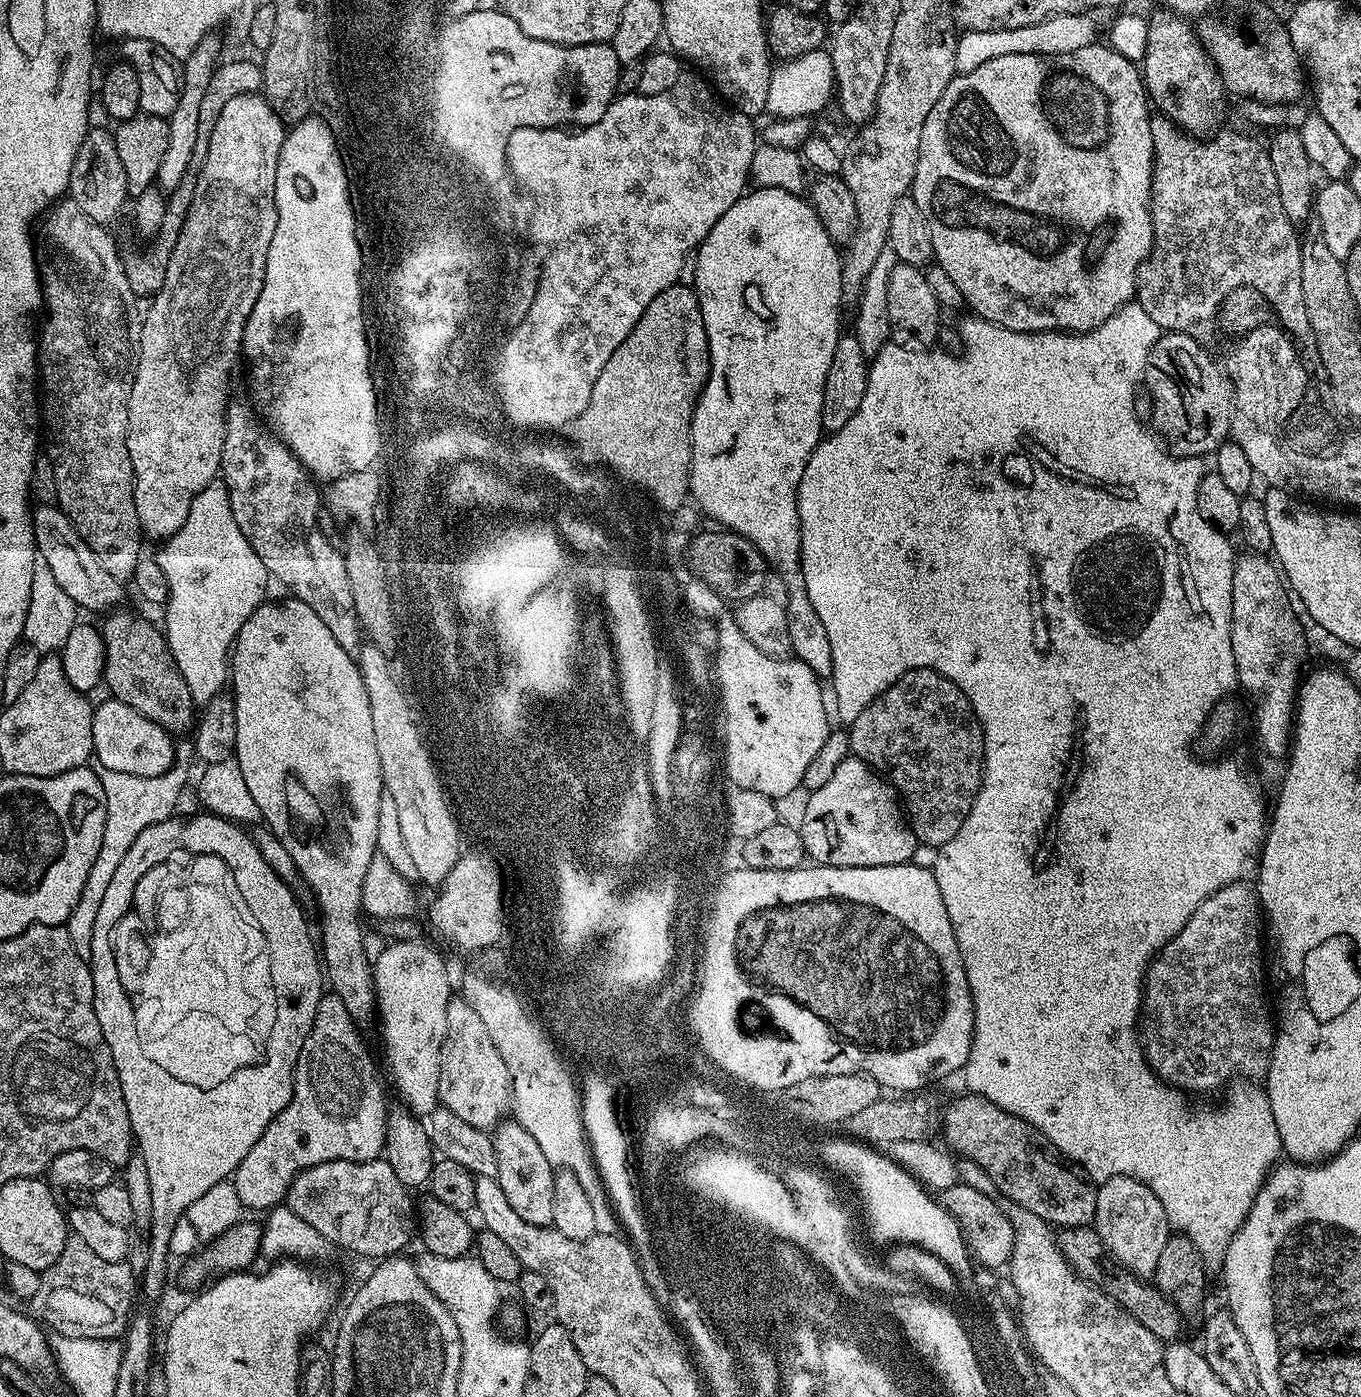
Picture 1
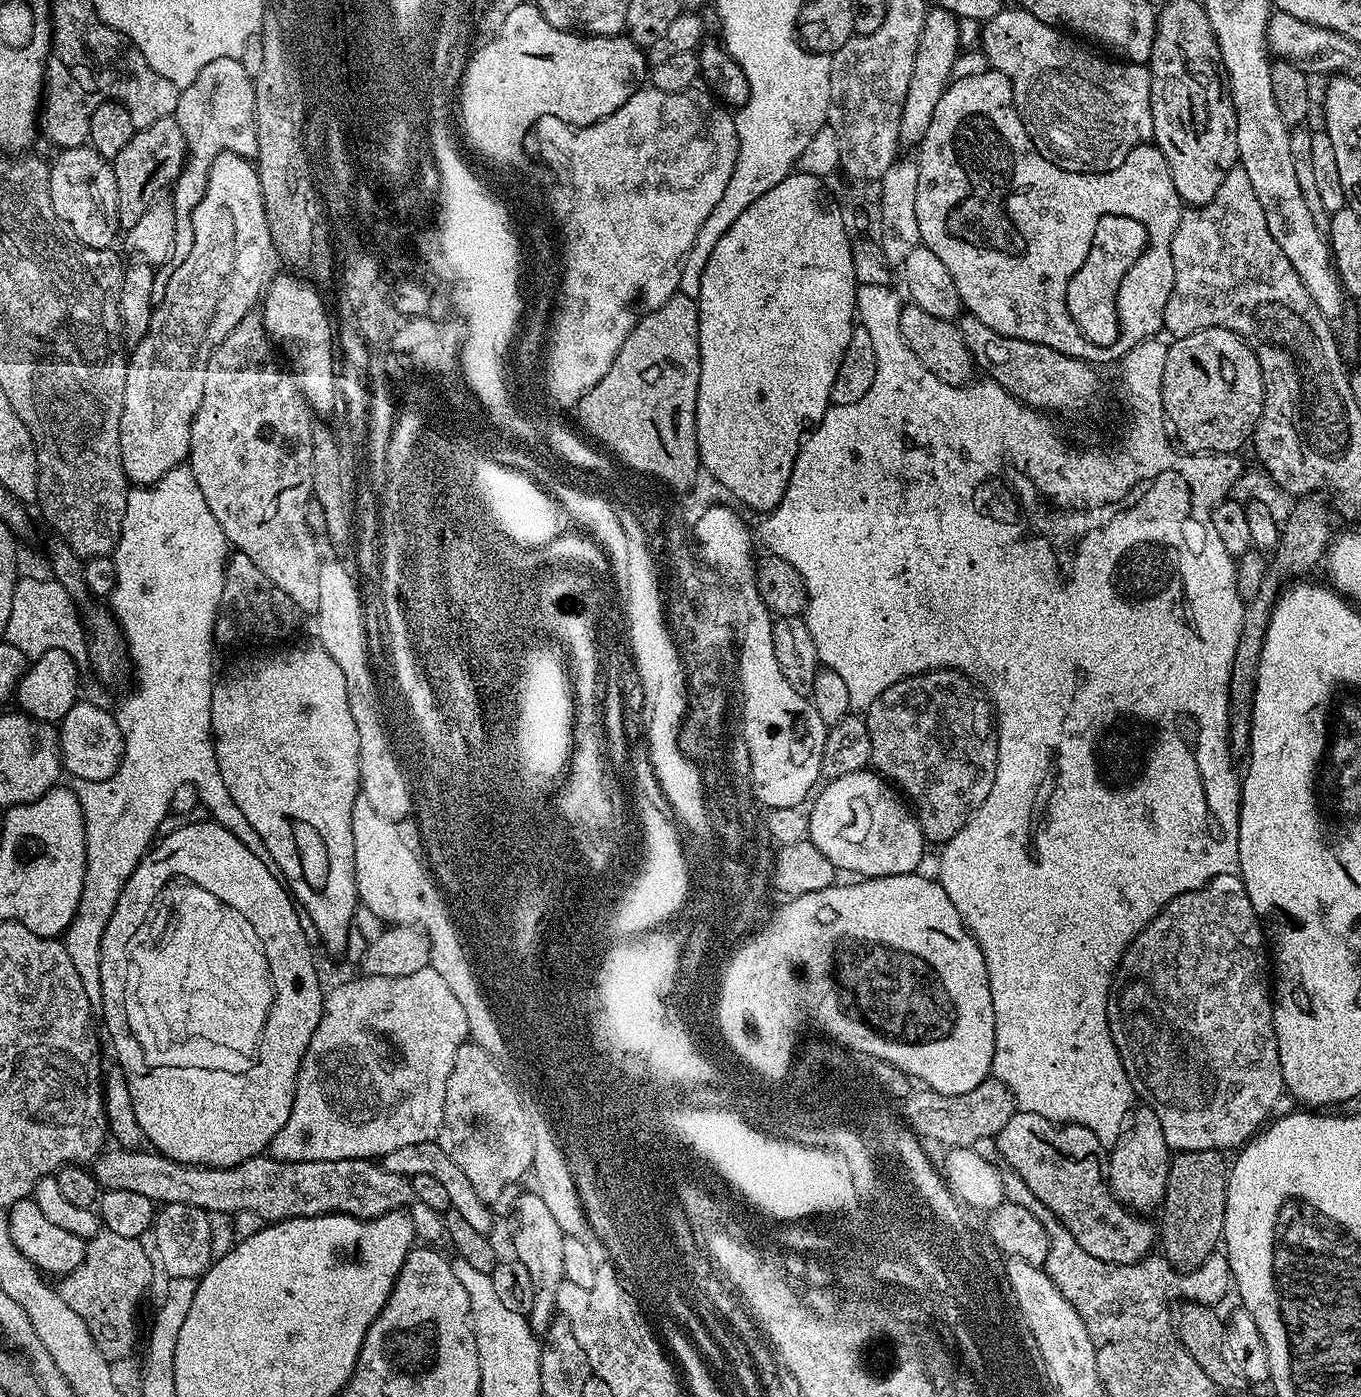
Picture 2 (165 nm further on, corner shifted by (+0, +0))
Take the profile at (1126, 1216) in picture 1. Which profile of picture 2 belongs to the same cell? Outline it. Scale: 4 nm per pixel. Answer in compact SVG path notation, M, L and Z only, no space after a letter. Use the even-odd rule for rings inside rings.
M1137 1107L1123 1134L1111 1145L1106 1160L1106 1179L1112 1195L1125 1208L1140 1214L1148 1214L1151 1208L1159 1209L1168 1181L1169 1163L1170 1149L1162 1134L1162 1122L1158 1122L1158 1114L1154 1114L1150 1107Z

